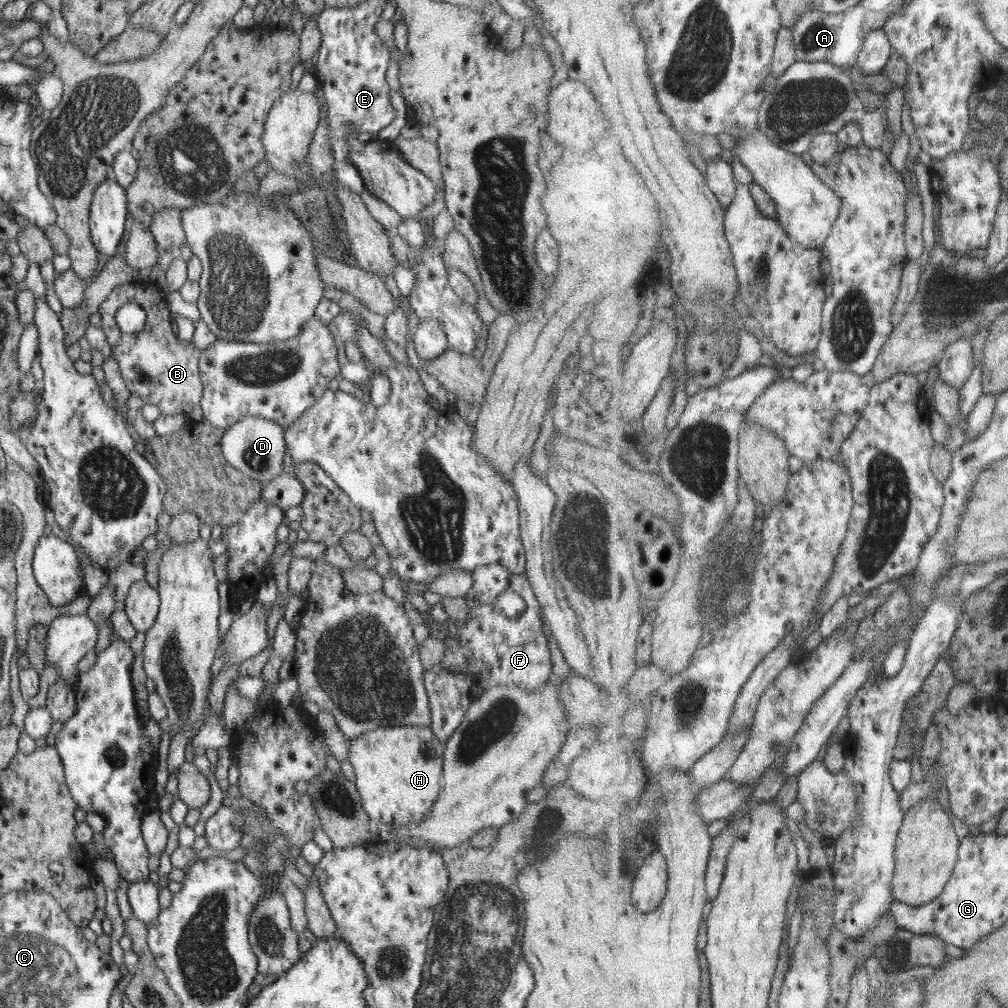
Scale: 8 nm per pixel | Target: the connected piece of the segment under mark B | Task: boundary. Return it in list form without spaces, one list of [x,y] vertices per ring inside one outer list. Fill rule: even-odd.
[[[127,283],[118,285],[98,310],[102,315],[102,330],[110,347],[112,356],[118,362],[118,372],[122,375],[130,394],[140,396],[144,405],[156,404],[162,415],[174,416],[188,414],[199,407],[202,396],[202,384],[199,375],[201,351],[194,342],[184,343],[174,334],[170,323],[171,312],[167,306],[166,293],[156,286],[140,290],[138,286]],[[126,304],[139,304],[147,312],[146,327],[142,332],[122,334],[114,322],[116,310]]]

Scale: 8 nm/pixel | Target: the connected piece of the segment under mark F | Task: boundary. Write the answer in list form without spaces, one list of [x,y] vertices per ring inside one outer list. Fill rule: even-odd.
[[[488,564],[476,568],[472,574],[472,588],[464,596],[470,609],[470,618],[458,628],[461,639],[457,641],[449,634],[444,639],[446,654],[439,664],[424,673],[423,683],[431,708],[430,727],[443,744],[458,728],[472,701],[485,689],[494,685],[515,685],[516,688],[534,692],[553,677],[548,639],[542,631],[543,612],[525,573],[512,574],[500,564]],[[498,586],[502,586],[502,590],[506,586],[524,598],[526,612],[520,616],[520,622],[518,616],[506,618],[494,612],[496,596],[502,592]]]

